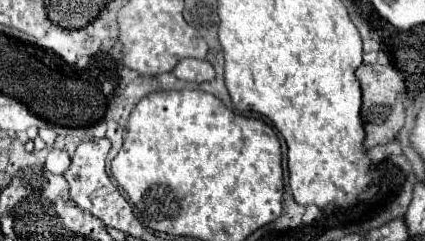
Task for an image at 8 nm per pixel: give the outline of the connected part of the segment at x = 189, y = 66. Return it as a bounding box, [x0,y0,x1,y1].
[173,59,215,83]

